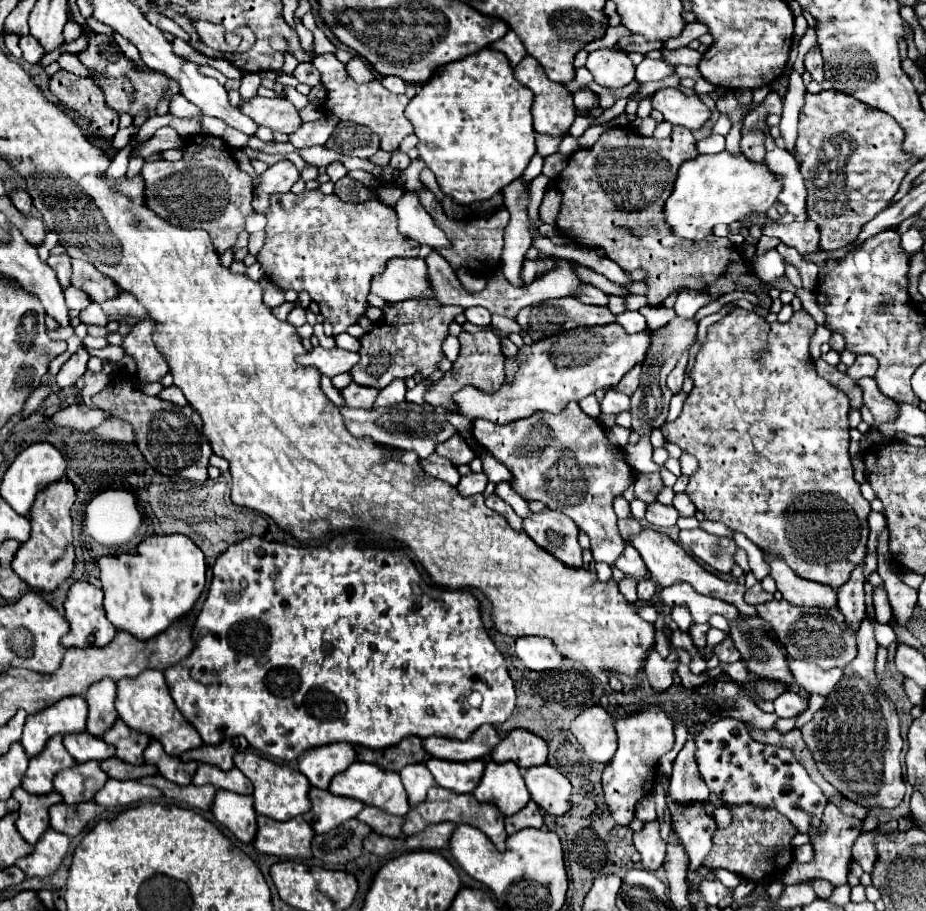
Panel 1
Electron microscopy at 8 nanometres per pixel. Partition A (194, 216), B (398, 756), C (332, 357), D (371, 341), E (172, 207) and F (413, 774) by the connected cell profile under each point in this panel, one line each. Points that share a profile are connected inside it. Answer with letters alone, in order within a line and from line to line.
A E
B
C
D
F

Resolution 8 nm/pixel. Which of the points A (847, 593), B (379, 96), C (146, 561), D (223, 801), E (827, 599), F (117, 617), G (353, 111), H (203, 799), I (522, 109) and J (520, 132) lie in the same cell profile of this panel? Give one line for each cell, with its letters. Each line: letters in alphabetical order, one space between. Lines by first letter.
A
B G
C F
D
E
H
I J

